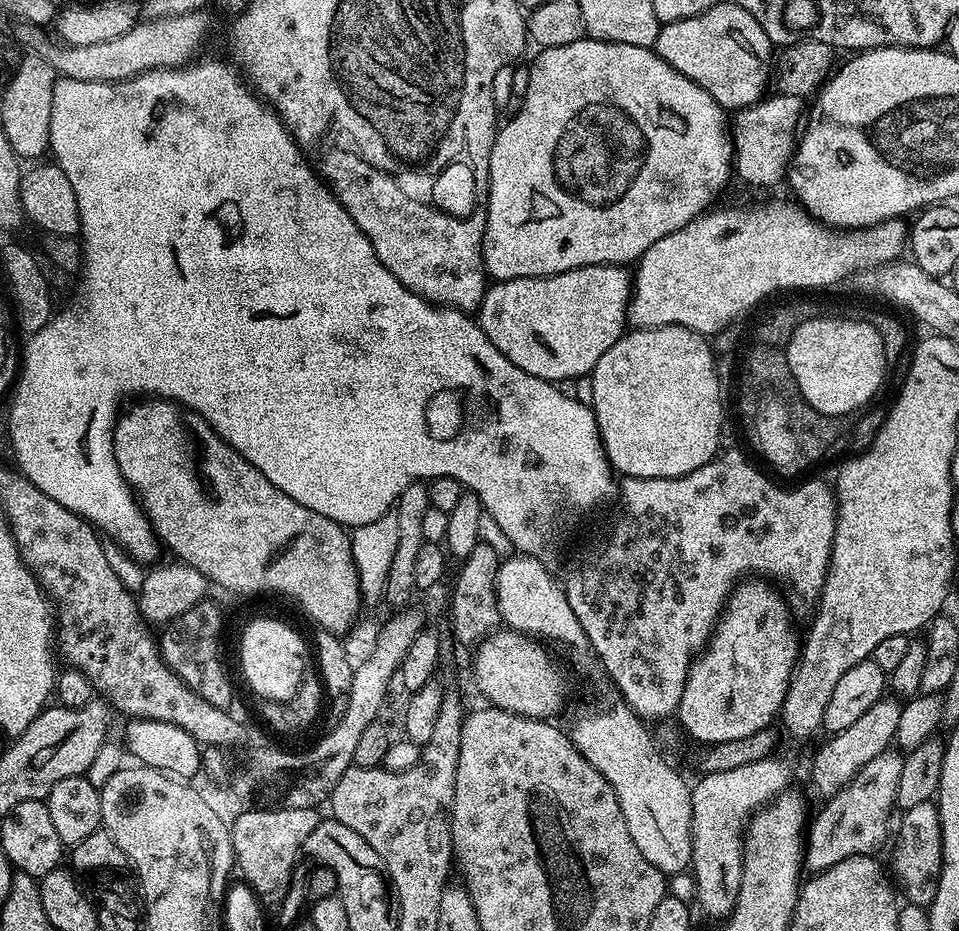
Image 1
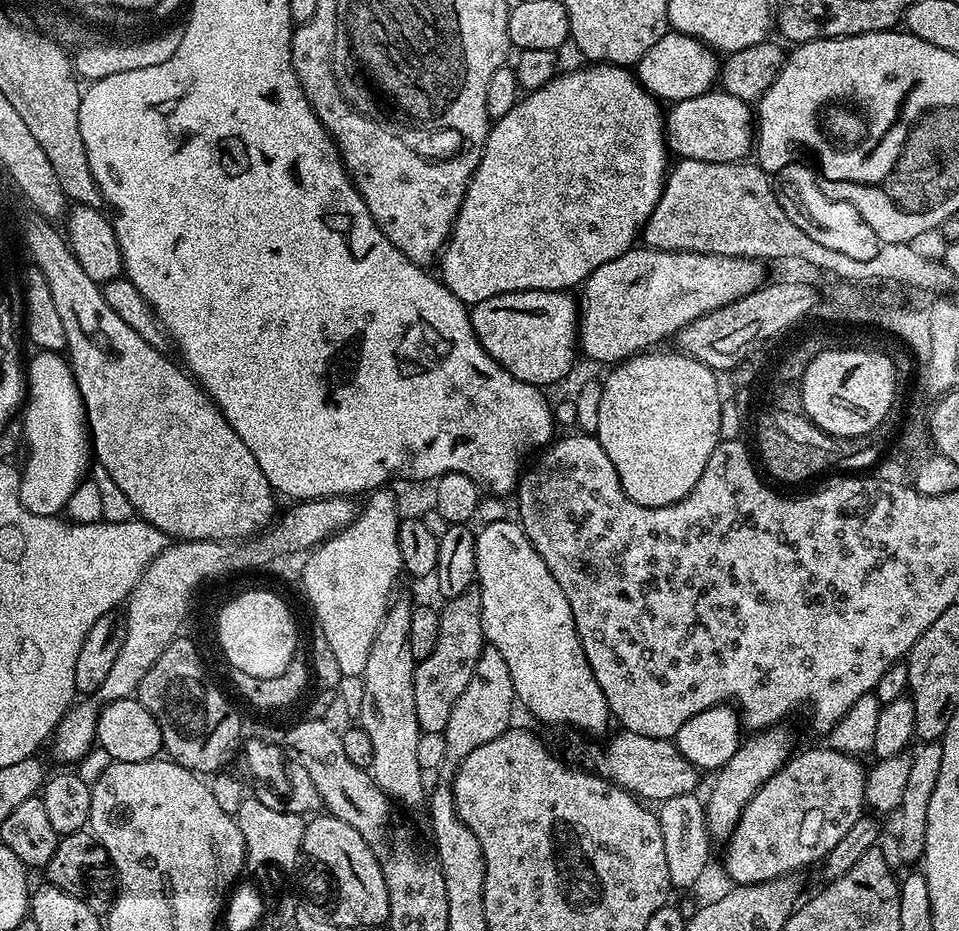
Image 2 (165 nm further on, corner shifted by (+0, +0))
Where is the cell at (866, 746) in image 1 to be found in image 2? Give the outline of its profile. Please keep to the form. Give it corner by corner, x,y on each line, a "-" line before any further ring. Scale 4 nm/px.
827,746
821,748
808,748
805,752
797,751
795,755
789,758
783,766
770,777
770,779
762,785
756,792
754,798
750,800
747,806
742,810
740,820
734,826
734,830
728,835
724,848
724,872
732,879
733,885
738,884
761,884
767,880
776,880
779,876
791,876
799,873
799,868
808,868
811,864
819,865
824,857
830,854
830,850
834,850
834,846
838,846
838,842
842,842
843,836
850,831
850,826
854,826
854,822
858,822
860,816
865,815
866,805
864,803
864,778
866,775
865,765
860,765
861,761
854,756
847,756
845,752
839,752

